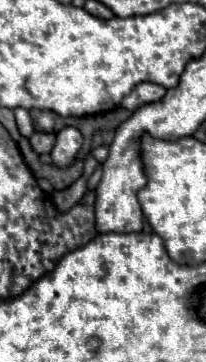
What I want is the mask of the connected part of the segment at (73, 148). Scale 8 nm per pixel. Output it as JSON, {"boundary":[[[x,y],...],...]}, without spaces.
{"boundary":[[[67,126],[61,132],[57,132],[57,142],[55,142],[55,148],[51,150],[53,166],[57,168],[71,166],[75,162],[77,152],[81,150],[81,144],[83,144],[83,136],[77,128]]]}

